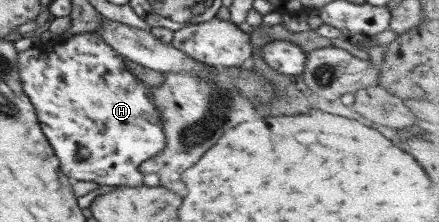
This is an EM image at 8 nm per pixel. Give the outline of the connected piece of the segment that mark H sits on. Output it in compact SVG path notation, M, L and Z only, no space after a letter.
M83 32L82 34L67 37L62 42L61 45L55 47L55 51L49 44L44 44L40 45L41 47L30 47L30 49L19 52L16 55L23 93L30 100L40 129L58 158L60 171L67 178L72 177L76 181L91 181L98 183L99 186L140 187L142 185L142 177L137 173L138 166L140 163L160 153L165 146L165 134L163 127L161 127L161 119L157 112L157 107L155 107L153 99L149 95L149 91L147 91L147 85L144 85L130 74L126 64L122 61L122 57L118 56L112 48L106 45L97 33Z

